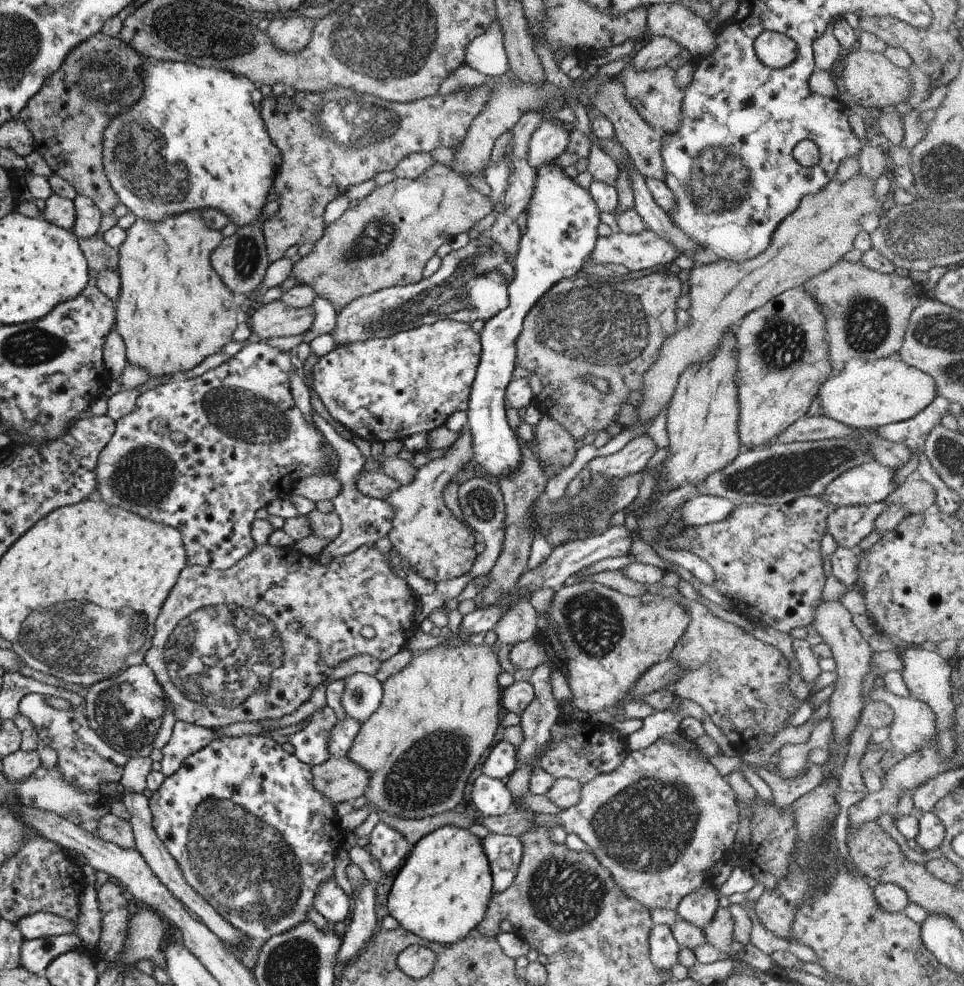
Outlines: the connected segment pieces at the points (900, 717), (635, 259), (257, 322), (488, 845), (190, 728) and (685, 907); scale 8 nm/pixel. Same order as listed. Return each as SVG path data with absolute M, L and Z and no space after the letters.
M884 687L872 689L869 699L885 700L891 707L893 718L888 726L888 738L895 754L913 754L934 739L935 717L924 702L891 695Z
M644 228L639 234L618 231L607 237L597 237L593 250L588 255L594 264L613 262L625 266L629 271L639 272L675 260L679 252L673 248L673 244L669 246L669 242Z
M279 300L271 301L258 308L249 318L251 332L259 336L261 341L303 334L313 324L313 308L287 308Z
M491 833L480 839L483 854L489 862L492 878L491 894L503 892L515 876L521 860L522 846L518 837Z
M181 720L175 721L169 740L160 750L162 752L162 758L159 761L161 773L165 777L171 776L187 756L205 748L211 740L221 737L213 729Z
M706 883L699 886L695 892L689 892L687 896L683 896L675 909L675 914L697 928L705 928L718 909L719 896L720 894L717 895L713 886Z

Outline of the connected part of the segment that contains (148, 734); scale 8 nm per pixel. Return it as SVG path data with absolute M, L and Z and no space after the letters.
M141 663L89 685L83 700L89 728L108 745L118 747L127 758L131 758L140 748L151 744L157 735L167 698L149 666Z

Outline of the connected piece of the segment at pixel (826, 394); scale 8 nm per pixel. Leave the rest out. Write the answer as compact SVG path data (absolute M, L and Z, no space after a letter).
M896 354L872 361L847 360L847 364L840 371L827 377L827 380L819 386L816 394L821 414L831 418L834 424L844 424L849 429L879 428L879 426L889 423L909 420L927 408L935 400L935 396L937 394L933 378L929 374L913 368L913 366L907 366Z

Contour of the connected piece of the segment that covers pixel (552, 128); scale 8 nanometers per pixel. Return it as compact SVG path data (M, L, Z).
M547 118L541 121L527 144L527 164L537 170L543 164L549 164L567 148L570 131L561 126L561 122Z

